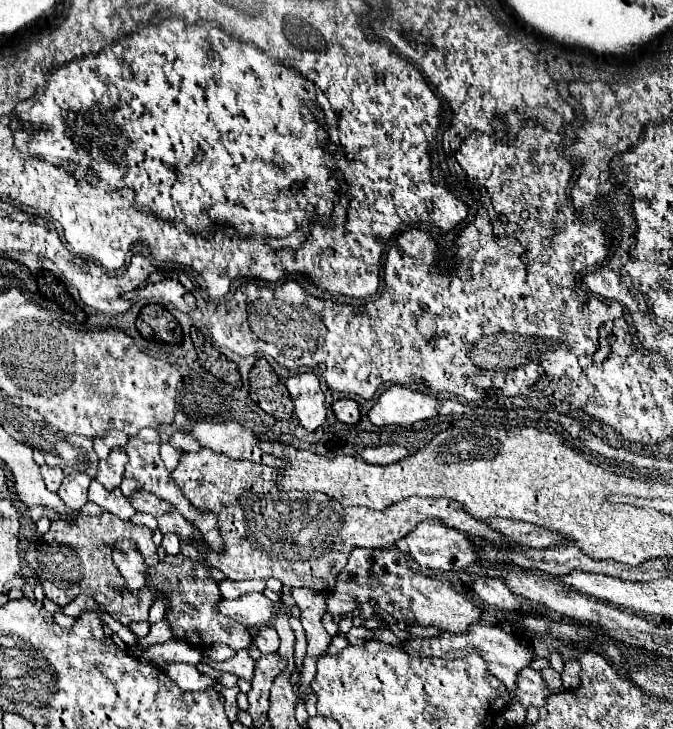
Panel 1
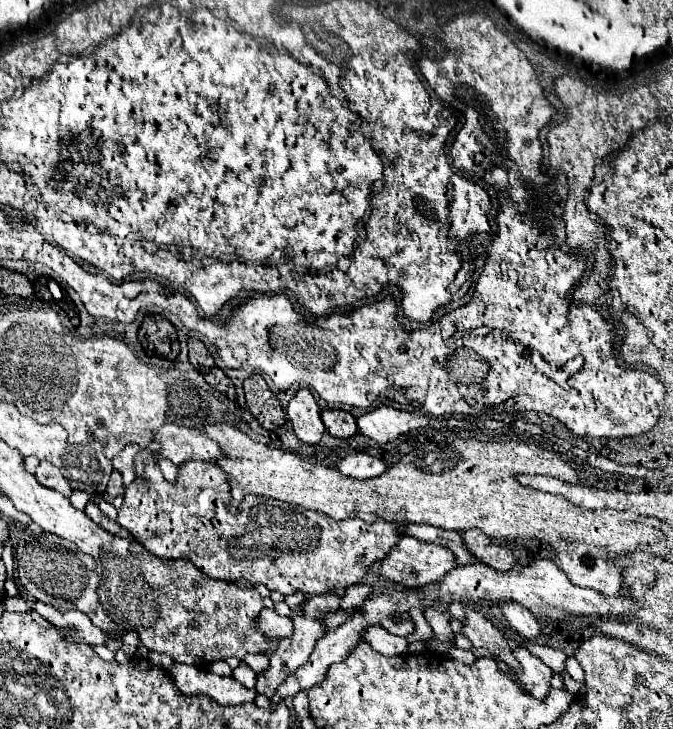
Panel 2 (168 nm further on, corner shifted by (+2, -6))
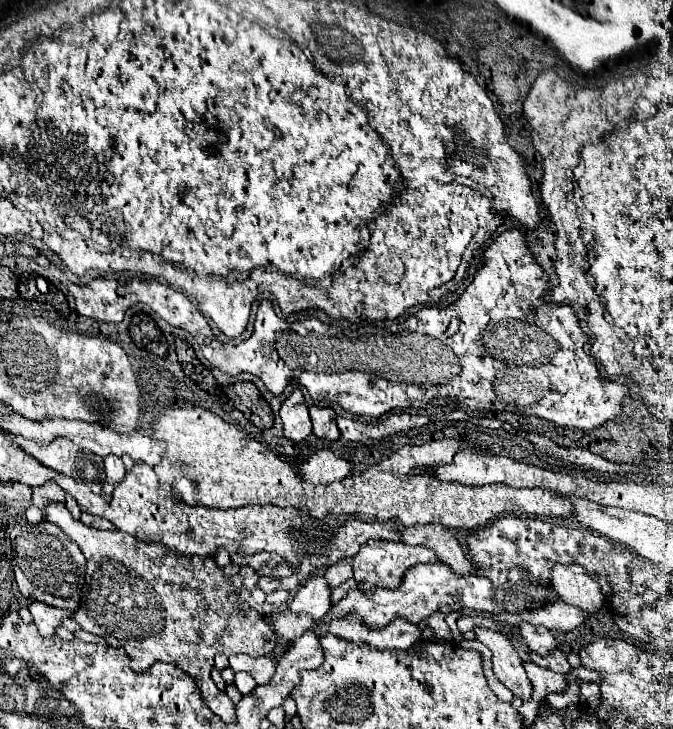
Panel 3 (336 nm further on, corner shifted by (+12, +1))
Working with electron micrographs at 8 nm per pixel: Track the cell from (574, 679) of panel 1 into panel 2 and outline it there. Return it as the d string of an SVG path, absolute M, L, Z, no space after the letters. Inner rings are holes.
M568 657L568 661L566 661L566 671L568 671L568 675L574 677L576 681L584 681L584 671L582 671L580 663L576 661L576 657Z

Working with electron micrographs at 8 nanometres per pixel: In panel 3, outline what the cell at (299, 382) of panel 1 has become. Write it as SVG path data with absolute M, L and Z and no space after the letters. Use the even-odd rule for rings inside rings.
M294 390L280 408L280 418L284 426L284 436L292 442L302 442L312 432L312 422L308 416L308 406L304 402L302 390Z

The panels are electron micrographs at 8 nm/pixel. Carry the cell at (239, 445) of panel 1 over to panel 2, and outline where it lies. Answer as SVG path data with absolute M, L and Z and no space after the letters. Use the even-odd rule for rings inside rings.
M166 423L154 431L154 441L160 443L160 457L172 461L176 467L190 459L216 461L222 457L218 443L208 439L202 431L174 423Z

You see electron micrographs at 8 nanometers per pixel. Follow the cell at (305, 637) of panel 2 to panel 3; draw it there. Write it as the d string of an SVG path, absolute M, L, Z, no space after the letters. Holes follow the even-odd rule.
M314 576L302 586L294 598L290 600L290 610L300 616L310 616L310 618L322 618L330 608L330 588L324 584L322 576Z

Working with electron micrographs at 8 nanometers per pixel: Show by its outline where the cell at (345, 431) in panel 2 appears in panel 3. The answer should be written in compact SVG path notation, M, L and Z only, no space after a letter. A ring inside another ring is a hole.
M310 406L310 418L312 418L312 424L314 424L314 434L318 438L328 438L328 440L340 438L338 426L336 426L336 412L332 408Z

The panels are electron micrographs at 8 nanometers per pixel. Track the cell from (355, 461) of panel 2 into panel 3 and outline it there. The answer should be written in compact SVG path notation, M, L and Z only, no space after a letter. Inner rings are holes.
M318 450L314 456L308 458L308 462L298 466L300 474L306 476L308 482L314 484L330 484L334 480L342 480L350 476L352 462L332 450Z

